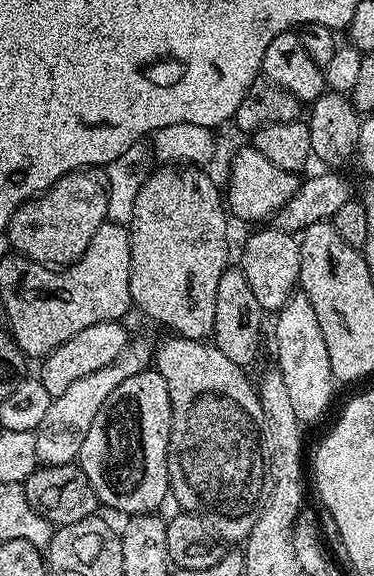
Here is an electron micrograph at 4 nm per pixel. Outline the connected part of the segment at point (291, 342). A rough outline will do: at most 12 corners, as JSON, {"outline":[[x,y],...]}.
{"outline":[[301,290],[276,313],[276,366],[294,416],[318,420],[336,381]]}

